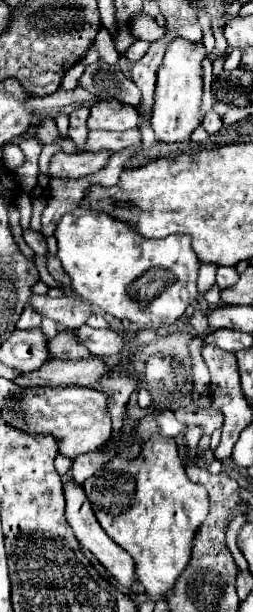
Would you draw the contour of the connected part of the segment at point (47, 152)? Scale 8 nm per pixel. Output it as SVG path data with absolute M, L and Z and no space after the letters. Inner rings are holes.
M58 144L43 146L39 157L39 170L41 173L49 176L50 159L58 151L60 151L60 147Z

